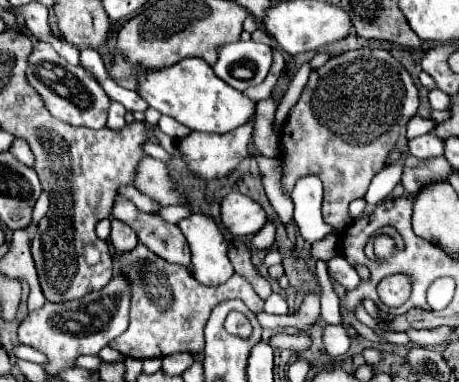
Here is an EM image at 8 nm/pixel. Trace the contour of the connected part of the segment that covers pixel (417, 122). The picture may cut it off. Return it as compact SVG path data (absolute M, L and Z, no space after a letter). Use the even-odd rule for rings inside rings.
M414 115L414 117L410 119L410 123L408 123L406 139L410 141L410 139L414 139L414 137L420 137L420 135L424 135L424 133L430 133L434 127L436 127L436 123L434 123L432 119L422 119L422 117Z

